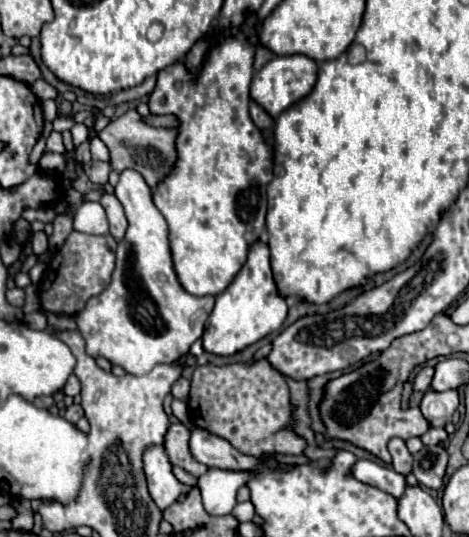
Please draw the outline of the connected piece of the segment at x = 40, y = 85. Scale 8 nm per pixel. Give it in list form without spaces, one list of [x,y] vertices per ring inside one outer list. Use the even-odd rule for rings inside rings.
[[[42,78],[35,81],[30,88],[41,101],[57,98],[57,90]]]

